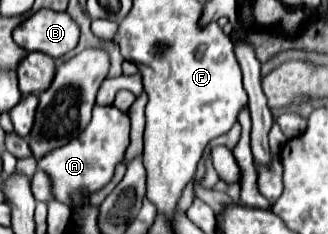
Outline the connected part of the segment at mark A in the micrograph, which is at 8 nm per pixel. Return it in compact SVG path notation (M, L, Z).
M96 104L88 128L84 128L84 132L76 140L48 152L48 156L44 156L38 162L38 166L44 172L48 172L52 180L54 198L64 204L70 204L78 202L82 192L92 194L110 182L114 168L124 158L128 144L130 144L130 118L120 110L116 110L114 106Z

